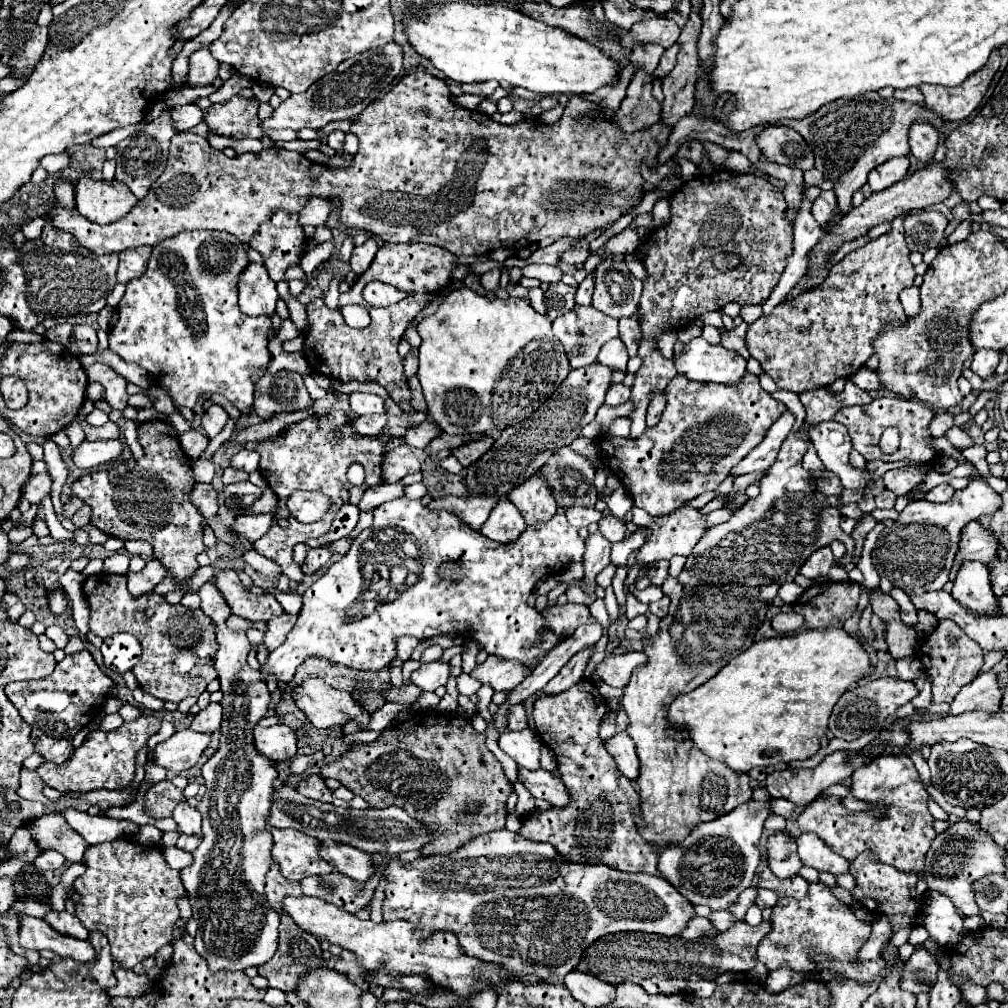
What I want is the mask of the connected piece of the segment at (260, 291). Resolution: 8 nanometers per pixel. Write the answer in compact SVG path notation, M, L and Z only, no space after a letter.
M248 263L248 267L240 273L238 299L240 309L246 315L274 315L278 291L276 283L268 277L268 271L262 263Z

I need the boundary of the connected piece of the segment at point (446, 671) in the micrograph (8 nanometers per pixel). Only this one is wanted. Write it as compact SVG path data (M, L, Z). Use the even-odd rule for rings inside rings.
M438 659L426 665L420 665L420 669L416 669L410 679L422 691L436 691L436 687L446 685L448 677L450 677L450 663L444 663L442 659Z

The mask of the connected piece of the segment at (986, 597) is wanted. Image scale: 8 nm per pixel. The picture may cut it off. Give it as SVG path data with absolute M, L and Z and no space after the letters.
M968 561L960 567L950 593L960 605L968 607L972 615L996 615L996 597L990 587L988 567L984 563Z

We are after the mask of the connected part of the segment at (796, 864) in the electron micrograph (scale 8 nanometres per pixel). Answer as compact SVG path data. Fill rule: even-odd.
M774 833L768 837L766 859L770 871L780 879L796 875L802 867L800 857L796 853L796 841L784 833Z

